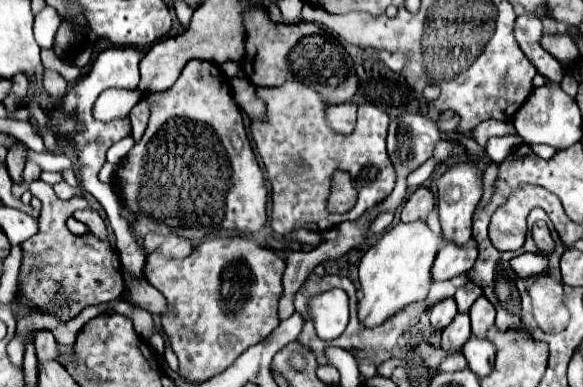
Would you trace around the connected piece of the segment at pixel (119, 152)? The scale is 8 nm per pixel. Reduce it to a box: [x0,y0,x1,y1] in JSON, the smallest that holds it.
[106,135,135,165]

